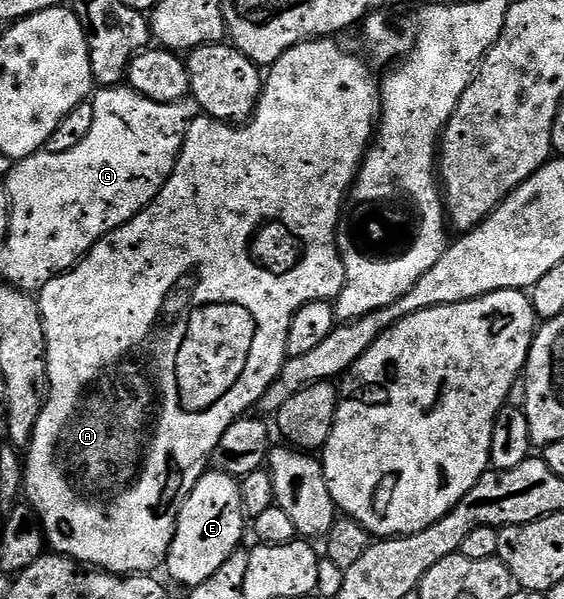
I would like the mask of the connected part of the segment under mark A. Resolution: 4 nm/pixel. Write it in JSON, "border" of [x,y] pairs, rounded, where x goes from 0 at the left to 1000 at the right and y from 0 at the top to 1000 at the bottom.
{"border":[[[587,62],[564,63],[544,70],[530,70],[521,80],[514,80],[505,90],[480,110],[468,130],[468,150],[461,155],[461,165],[454,175],[454,185],[447,189],[445,197],[431,207],[413,207],[410,204],[388,204],[385,197],[356,194],[342,200],[337,214],[330,220],[330,234],[323,240],[323,254],[312,269],[309,287],[301,301],[287,314],[287,321],[277,332],[264,341],[257,351],[245,354],[223,374],[216,374],[202,387],[184,392],[177,402],[154,427],[142,432],[129,449],[106,457],[96,467],[89,467],[80,477],[73,477],[67,486],[67,503],[74,534],[78,536],[78,559],[85,583],[82,596],[85,599],[85,664],[78,669],[74,694],[67,698],[67,708],[60,711],[60,728],[57,740],[46,746],[46,770],[43,771],[43,825],[46,826],[48,843],[57,845],[67,855],[71,873],[78,883],[78,896],[83,910],[98,923],[115,925],[119,932],[128,932],[135,938],[145,938],[152,945],[161,945],[172,952],[193,952],[199,958],[270,958],[277,950],[293,943],[298,930],[298,917],[305,907],[305,896],[312,886],[312,870],[316,855],[323,841],[337,828],[344,808],[371,783],[372,766],[379,748],[387,748],[387,735],[424,698],[434,696],[440,684],[456,676],[461,663],[475,653],[479,641],[488,631],[496,629],[496,616],[511,603],[511,556],[514,541],[528,521],[551,504],[589,504],[610,479],[610,436],[603,432],[603,419],[596,416],[598,377],[603,372],[606,352],[612,346],[613,332],[631,301],[631,289],[638,285],[638,277],[645,270],[645,262],[652,257],[652,247],[663,235],[663,225],[670,215],[674,202],[674,145],[670,130],[660,125],[660,117],[631,90],[622,90],[617,83],[608,83],[601,77],[601,68]]]}

